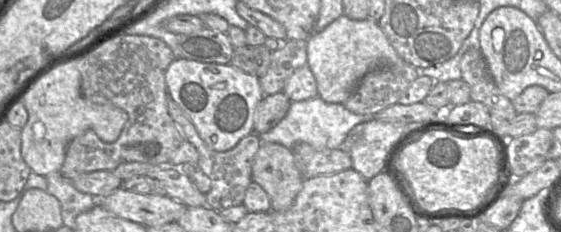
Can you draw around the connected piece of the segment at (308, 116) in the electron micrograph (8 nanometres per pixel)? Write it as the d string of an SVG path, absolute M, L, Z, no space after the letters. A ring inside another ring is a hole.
M319 96L303 100L291 102L290 108L286 116L270 131L257 134L262 143L278 143L292 150L293 147L300 142L305 142L317 150L324 149L341 149L341 146L346 139L348 133L356 125L374 119L374 114L360 115L347 110L343 104L327 103Z

